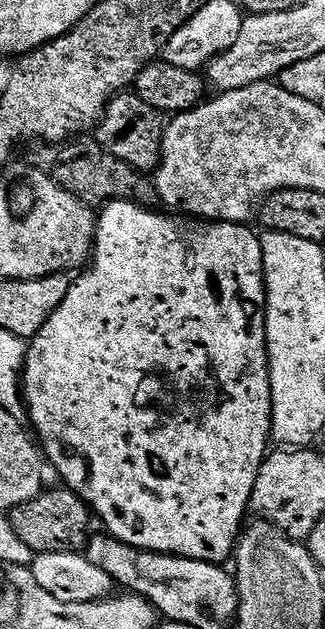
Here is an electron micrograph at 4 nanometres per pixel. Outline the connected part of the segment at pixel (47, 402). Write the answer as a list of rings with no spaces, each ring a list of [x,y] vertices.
[[[110,200],[108,204],[100,209],[97,216],[97,233],[93,236],[91,263],[80,273],[80,275],[82,274],[81,277],[76,277],[73,280],[73,285],[67,294],[67,298],[63,298],[63,306],[59,306],[59,310],[55,310],[55,314],[51,314],[53,324],[46,322],[43,330],[39,330],[39,334],[33,337],[28,345],[23,369],[23,400],[27,405],[28,419],[33,419],[34,429],[32,428],[32,431],[43,449],[44,459],[48,463],[50,460],[53,463],[54,470],[65,479],[62,480],[64,487],[69,488],[80,500],[84,500],[89,505],[92,515],[96,519],[98,516],[105,523],[104,531],[108,535],[113,536],[119,542],[130,544],[133,548],[142,548],[148,552],[163,552],[171,556],[186,556],[192,560],[205,560],[209,564],[224,565],[226,563],[225,559],[228,556],[230,559],[234,555],[238,539],[243,531],[243,525],[246,523],[245,511],[247,513],[250,511],[253,487],[257,481],[261,463],[264,462],[267,453],[270,451],[271,433],[273,431],[269,352],[265,349],[265,267],[263,266],[261,236],[258,233],[253,233],[249,226],[244,223],[227,224],[224,220],[178,218],[173,214],[160,216],[159,213],[153,211],[157,210],[150,210],[148,207],[134,204],[132,200]]]

